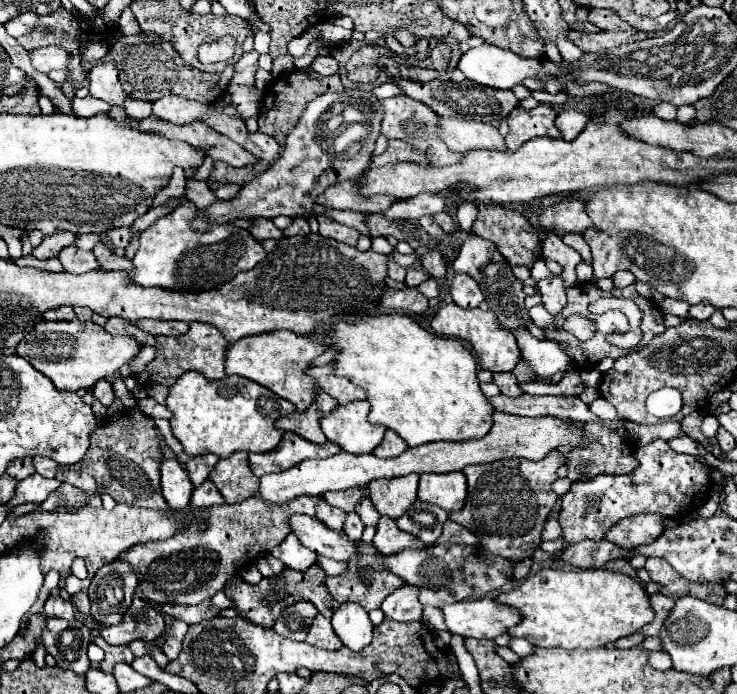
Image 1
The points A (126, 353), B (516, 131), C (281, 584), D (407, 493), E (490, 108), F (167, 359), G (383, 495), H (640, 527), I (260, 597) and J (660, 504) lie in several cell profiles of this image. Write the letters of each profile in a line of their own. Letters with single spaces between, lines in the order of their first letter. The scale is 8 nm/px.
A
B
C I
D G
E
F
H
J

